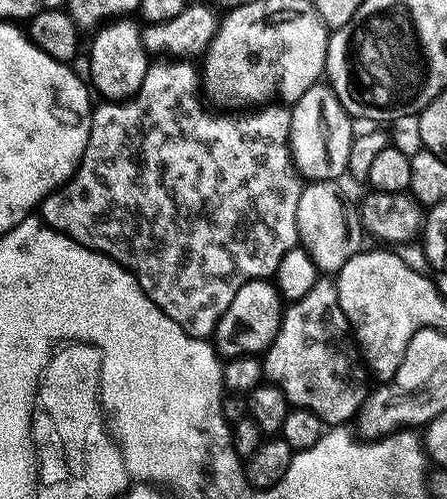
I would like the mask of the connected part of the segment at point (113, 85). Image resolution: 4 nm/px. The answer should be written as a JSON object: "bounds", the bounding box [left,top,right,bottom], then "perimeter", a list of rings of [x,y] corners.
{"bounds":[87,17,150,101],"perimeter":[[[116,17],[105,22],[93,35],[96,36],[88,51],[87,75],[91,90],[97,96],[100,94],[99,98],[104,101],[128,99],[142,85],[142,77],[146,77],[150,62],[148,50],[144,47],[141,24],[132,17]]]}

